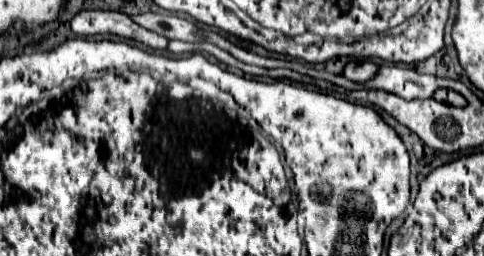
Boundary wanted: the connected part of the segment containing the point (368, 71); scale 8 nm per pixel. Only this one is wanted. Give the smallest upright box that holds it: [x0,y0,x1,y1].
[344,61,378,83]

